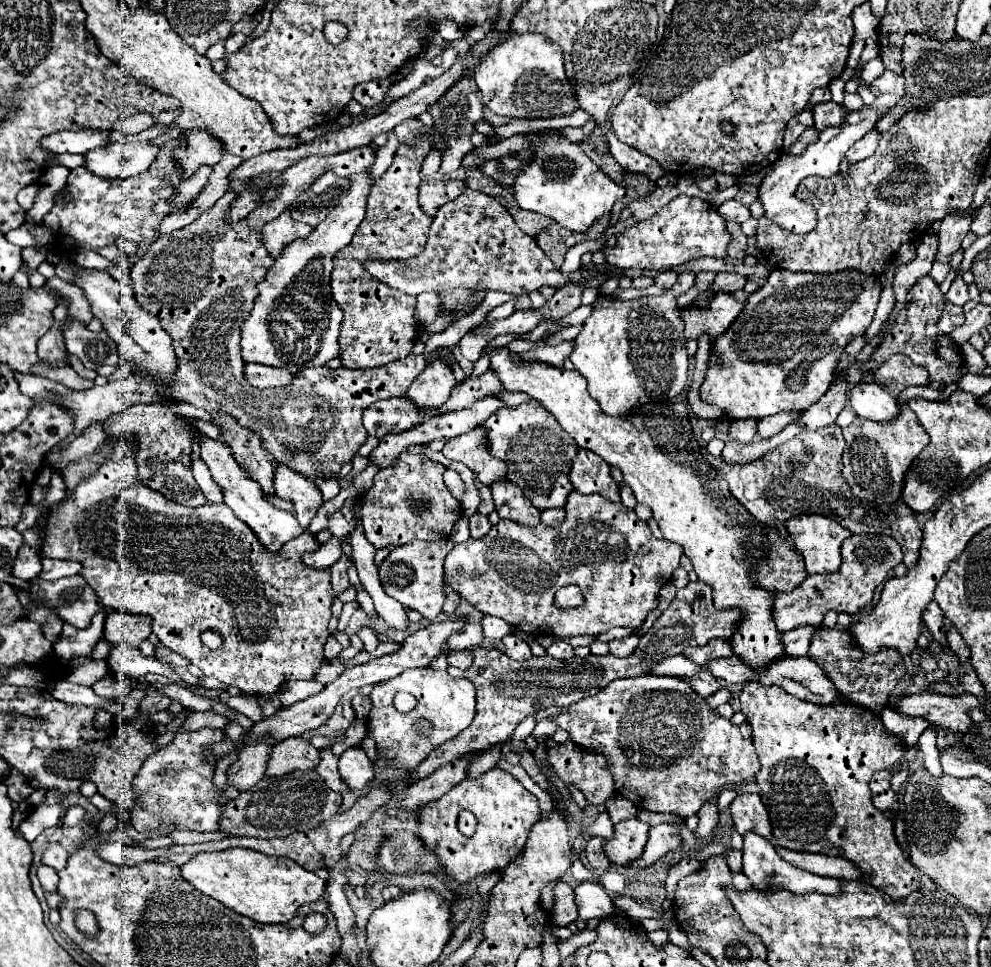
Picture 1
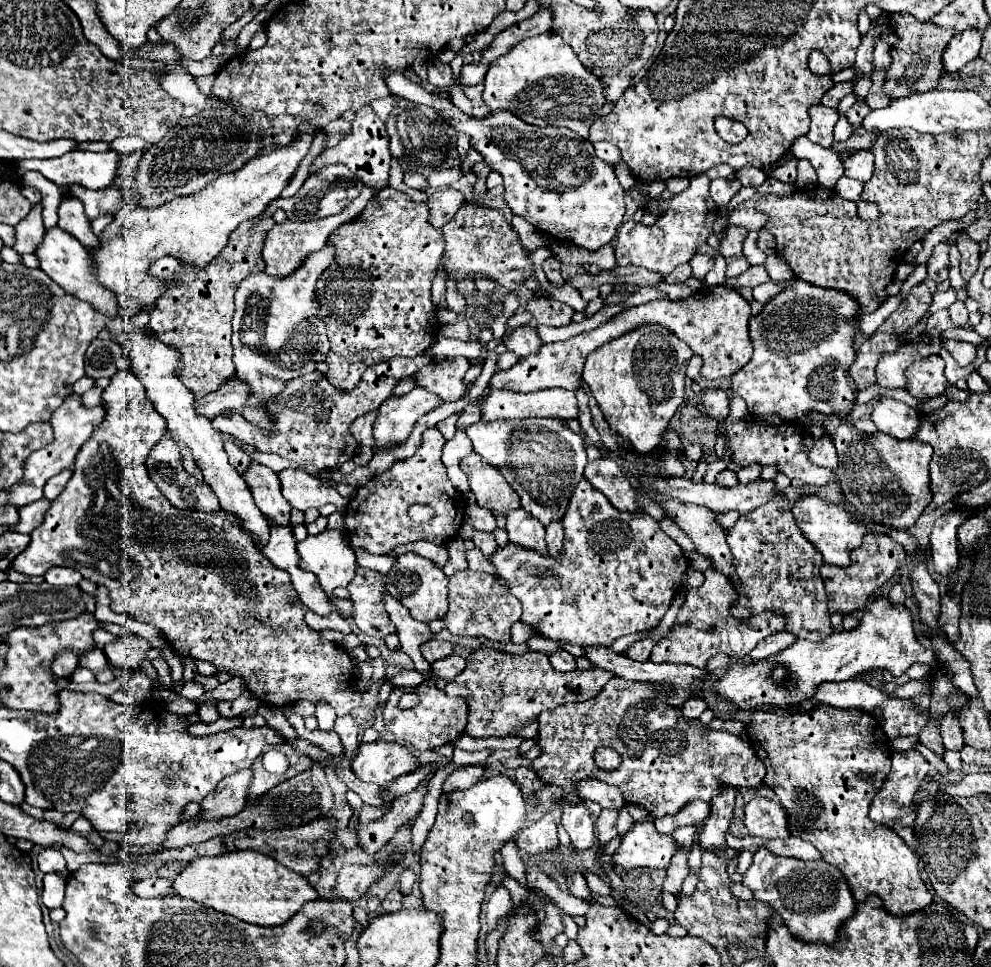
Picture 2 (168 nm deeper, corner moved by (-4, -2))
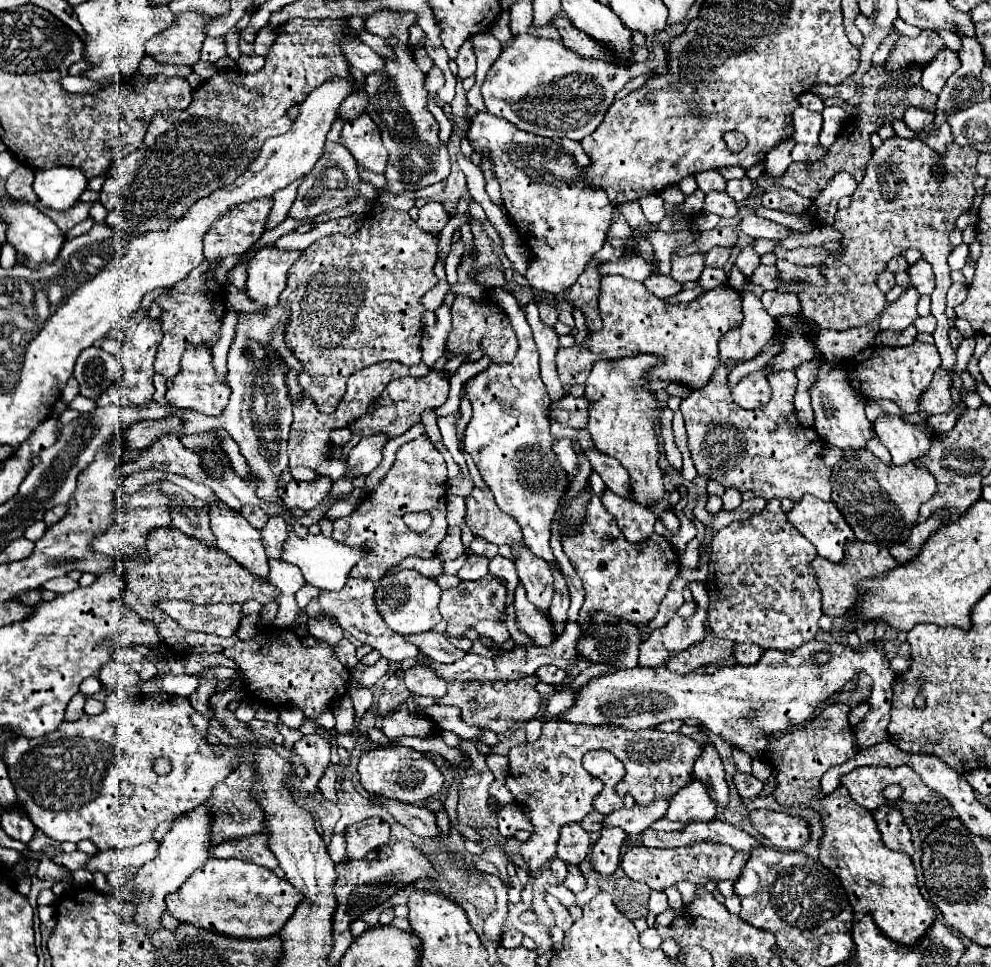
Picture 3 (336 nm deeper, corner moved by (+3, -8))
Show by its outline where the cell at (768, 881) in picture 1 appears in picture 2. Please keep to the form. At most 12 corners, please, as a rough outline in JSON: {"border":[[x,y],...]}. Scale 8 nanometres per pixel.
{"border":[[767,848],[741,882],[797,938],[835,942],[857,904],[825,860]]}

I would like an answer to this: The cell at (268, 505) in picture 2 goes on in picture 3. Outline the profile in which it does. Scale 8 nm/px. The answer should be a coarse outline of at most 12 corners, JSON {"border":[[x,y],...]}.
{"border":[[268,518],[262,542],[268,560],[282,560],[286,522]]}

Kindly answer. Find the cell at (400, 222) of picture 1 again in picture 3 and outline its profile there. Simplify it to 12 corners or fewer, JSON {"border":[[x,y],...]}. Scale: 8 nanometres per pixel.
{"border":[[400,210],[288,270],[284,344],[332,414],[346,380],[420,364],[434,234]]}

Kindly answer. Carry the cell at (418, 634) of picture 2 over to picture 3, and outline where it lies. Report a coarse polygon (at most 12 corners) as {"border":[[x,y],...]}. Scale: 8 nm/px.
{"border":[[442,634],[406,636],[420,652],[442,664],[460,660],[466,652],[454,648]]}

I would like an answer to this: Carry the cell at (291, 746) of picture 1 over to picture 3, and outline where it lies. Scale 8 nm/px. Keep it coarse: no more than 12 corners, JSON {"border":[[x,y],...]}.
{"border":[[242,762],[204,802],[212,846],[260,834],[252,764]]}

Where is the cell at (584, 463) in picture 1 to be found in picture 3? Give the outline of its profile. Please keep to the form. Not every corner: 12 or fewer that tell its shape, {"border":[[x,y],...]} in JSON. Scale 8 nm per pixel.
{"border":[[614,492],[602,494],[604,508],[628,542],[644,544],[656,516]]}

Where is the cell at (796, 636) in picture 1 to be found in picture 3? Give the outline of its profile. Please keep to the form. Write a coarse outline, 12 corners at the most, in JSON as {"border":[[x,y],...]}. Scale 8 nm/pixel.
{"border":[[734,644],[732,654],[740,664],[756,664],[762,650],[756,644]]}

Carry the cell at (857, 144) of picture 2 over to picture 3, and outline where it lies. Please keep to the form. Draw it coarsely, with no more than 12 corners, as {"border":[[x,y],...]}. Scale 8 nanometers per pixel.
{"border":[[796,143],[791,151],[793,161],[813,163],[827,148]]}

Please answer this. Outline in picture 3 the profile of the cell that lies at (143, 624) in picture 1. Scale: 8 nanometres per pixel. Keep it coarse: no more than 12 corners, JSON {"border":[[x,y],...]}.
{"border":[[104,664],[98,678],[106,690],[140,682],[128,664]]}

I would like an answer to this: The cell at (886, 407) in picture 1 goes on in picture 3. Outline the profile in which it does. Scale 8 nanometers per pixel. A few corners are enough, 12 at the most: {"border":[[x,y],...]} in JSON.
{"border":[[880,416],[874,430],[894,464],[924,456],[932,430],[900,416]]}

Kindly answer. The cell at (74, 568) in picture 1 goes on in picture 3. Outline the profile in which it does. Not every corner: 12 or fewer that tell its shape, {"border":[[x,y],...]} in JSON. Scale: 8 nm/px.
{"border":[[68,578],[48,580],[42,588],[64,594],[76,590],[78,582]]}

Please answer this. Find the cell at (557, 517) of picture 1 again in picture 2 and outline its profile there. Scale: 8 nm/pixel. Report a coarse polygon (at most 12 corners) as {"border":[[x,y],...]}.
{"border":[[551,522],[547,530],[549,554],[563,548],[563,524]]}

